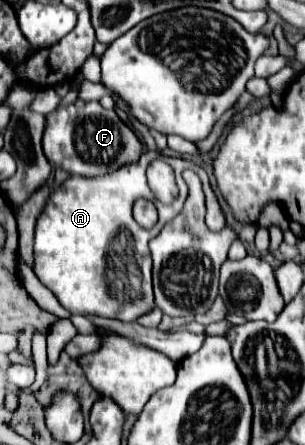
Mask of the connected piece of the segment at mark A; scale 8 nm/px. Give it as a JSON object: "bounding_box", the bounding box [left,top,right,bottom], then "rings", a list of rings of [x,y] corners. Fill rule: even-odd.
{"bounding_box":[33,151,225,321],"rings":[[[145,151],[137,163],[129,163],[103,177],[69,177],[49,195],[35,225],[33,271],[65,309],[69,309],[73,315],[87,313],[121,321],[135,321],[137,317],[151,311],[153,287],[149,241],[183,209],[187,199],[187,185],[181,179],[183,169],[193,169],[199,175],[207,199],[205,223],[211,231],[221,231],[225,227],[225,215],[209,185],[205,169],[193,161],[167,157],[159,151]],[[153,159],[165,159],[175,171],[179,195],[169,205],[157,201],[147,185],[145,169]],[[137,197],[145,197],[157,205],[159,221],[151,231],[137,227],[133,221],[131,207]]]}

